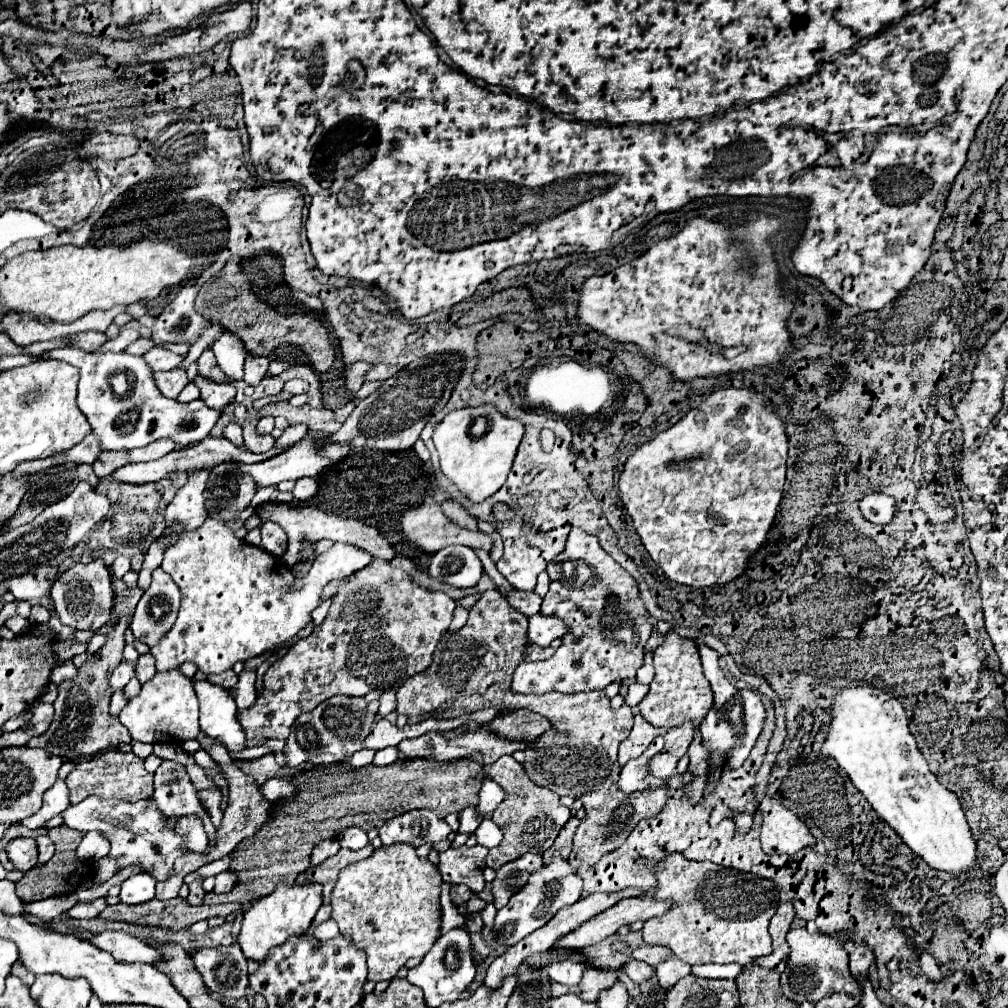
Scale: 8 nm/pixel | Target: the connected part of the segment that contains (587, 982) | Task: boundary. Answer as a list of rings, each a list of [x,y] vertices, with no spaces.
[[[586,968],[582,982],[576,986],[564,986],[554,984],[554,996],[564,994],[576,994],[578,998],[586,1002],[596,1002],[598,994],[606,988],[610,988],[618,980],[618,970],[598,970],[598,968]]]

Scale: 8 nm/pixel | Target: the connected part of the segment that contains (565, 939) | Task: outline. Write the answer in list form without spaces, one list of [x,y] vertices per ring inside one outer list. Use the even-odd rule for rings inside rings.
[[[650,896],[624,898],[618,904],[614,904],[612,908],[608,908],[602,914],[594,916],[592,920],[584,922],[580,928],[568,932],[568,936],[562,936],[556,942],[556,948],[582,950],[586,946],[592,946],[592,944],[602,942],[604,938],[616,934],[618,928],[624,924],[662,916],[668,908],[672,908],[672,904],[674,904],[672,900],[656,900]]]

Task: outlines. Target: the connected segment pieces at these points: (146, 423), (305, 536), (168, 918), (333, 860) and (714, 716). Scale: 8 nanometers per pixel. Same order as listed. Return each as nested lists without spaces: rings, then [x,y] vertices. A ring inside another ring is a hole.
[[[76,348],[52,350],[48,356],[70,362],[80,370],[78,406],[88,418],[94,434],[100,438],[102,450],[142,448],[158,438],[170,438],[182,446],[188,446],[206,438],[222,416],[222,412],[208,408],[202,400],[182,404],[162,396],[162,392],[156,388],[152,368],[148,368],[148,364],[144,364],[144,360],[138,356],[130,356],[126,352],[84,352]],[[118,372],[130,374],[134,378],[132,392],[126,398],[118,398],[110,386],[110,376]]]
[[[266,502],[262,504],[258,510],[254,510],[254,514],[266,522],[266,520],[272,520],[276,524],[280,524],[286,534],[288,534],[288,550],[286,554],[282,556],[284,564],[288,564],[290,568],[298,562],[300,558],[300,550],[304,548],[304,544],[314,544],[318,540],[332,540],[332,542],[350,542],[350,544],[356,544],[360,548],[366,548],[372,556],[380,556],[380,558],[386,558],[386,560],[392,560],[396,556],[396,550],[394,546],[386,540],[386,536],[376,528],[376,526],[368,526],[364,522],[360,522],[358,518],[342,518],[342,516],[334,516],[330,512],[324,512],[320,508],[314,508],[314,506],[308,506],[308,508],[292,508],[288,504],[276,504],[276,502]]]
[[[184,898],[174,900],[150,900],[144,904],[128,906],[128,904],[114,904],[108,906],[100,918],[106,920],[124,920],[130,924],[144,924],[144,926],[160,926],[168,930],[182,930],[192,926],[198,920],[212,918],[212,916],[228,916],[230,912],[238,910],[238,904],[216,904],[216,906],[190,906]]]
[[[368,844],[368,846],[364,846],[362,850],[356,850],[356,852],[348,850],[348,848],[342,848],[338,854],[330,856],[322,864],[306,870],[306,878],[324,886],[324,904],[328,904],[330,902],[330,892],[332,892],[334,884],[338,882],[338,872],[342,868],[346,868],[348,864],[352,864],[352,862],[368,858],[372,852],[374,852],[372,844]]]
[[[700,644],[698,646],[700,650],[700,656],[702,656],[702,668],[704,668],[704,674],[714,690],[714,706],[712,710],[708,712],[708,716],[704,718],[702,726],[700,726],[700,732],[702,732],[702,738],[704,738],[704,746],[710,750],[710,760],[708,764],[714,766],[714,764],[724,764],[724,758],[728,758],[728,766],[732,768],[738,768],[750,754],[758,734],[762,732],[762,726],[764,726],[764,718],[766,718],[766,708],[760,700],[758,694],[754,696],[742,696],[738,688],[734,688],[728,678],[724,676],[724,672],[720,670],[718,666],[718,660],[720,660],[720,654],[712,648],[708,648],[706,644]]]

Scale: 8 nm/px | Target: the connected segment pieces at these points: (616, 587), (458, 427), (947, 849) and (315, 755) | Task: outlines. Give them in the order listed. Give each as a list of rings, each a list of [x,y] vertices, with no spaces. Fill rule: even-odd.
[[[572,528],[566,548],[562,554],[558,554],[550,564],[548,564],[548,576],[550,576],[550,590],[544,596],[542,602],[542,614],[554,614],[562,618],[568,624],[568,632],[562,638],[562,646],[556,650],[556,654],[550,660],[544,662],[522,662],[512,680],[512,690],[522,692],[522,694],[544,694],[544,692],[564,692],[564,694],[574,694],[574,692],[588,692],[588,690],[604,690],[612,680],[626,680],[634,678],[636,670],[644,664],[644,648],[646,642],[652,634],[654,620],[650,618],[636,580],[620,566],[614,562],[614,558],[600,546],[598,538],[580,530]],[[612,594],[612,606],[606,610],[606,600]]]
[[[492,404],[484,406],[468,406],[462,410],[452,410],[442,418],[442,422],[434,430],[434,444],[440,454],[440,470],[446,474],[462,494],[466,494],[472,502],[482,502],[492,496],[508,478],[516,450],[524,438],[524,424],[516,418],[508,418],[500,414]],[[478,416],[488,418],[490,428],[484,436],[472,438],[470,426]]]
[[[872,686],[866,688],[846,688],[840,690],[832,706],[832,724],[828,730],[828,738],[822,744],[822,756],[832,756],[842,770],[850,776],[852,784],[864,794],[870,806],[878,812],[878,816],[896,830],[896,834],[904,840],[904,844],[918,854],[930,868],[944,872],[962,872],[976,864],[976,842],[970,834],[964,810],[954,792],[944,788],[938,778],[930,772],[928,762],[918,752],[916,740],[908,730],[908,716],[902,704]]]
[[[332,696],[320,706],[314,708],[314,712],[302,714],[288,736],[286,742],[286,760],[288,766],[298,766],[304,762],[310,762],[314,766],[328,766],[348,760],[354,752],[364,748],[364,738],[370,734],[376,714],[370,714],[366,710],[368,702],[366,698],[352,698],[352,696]]]

